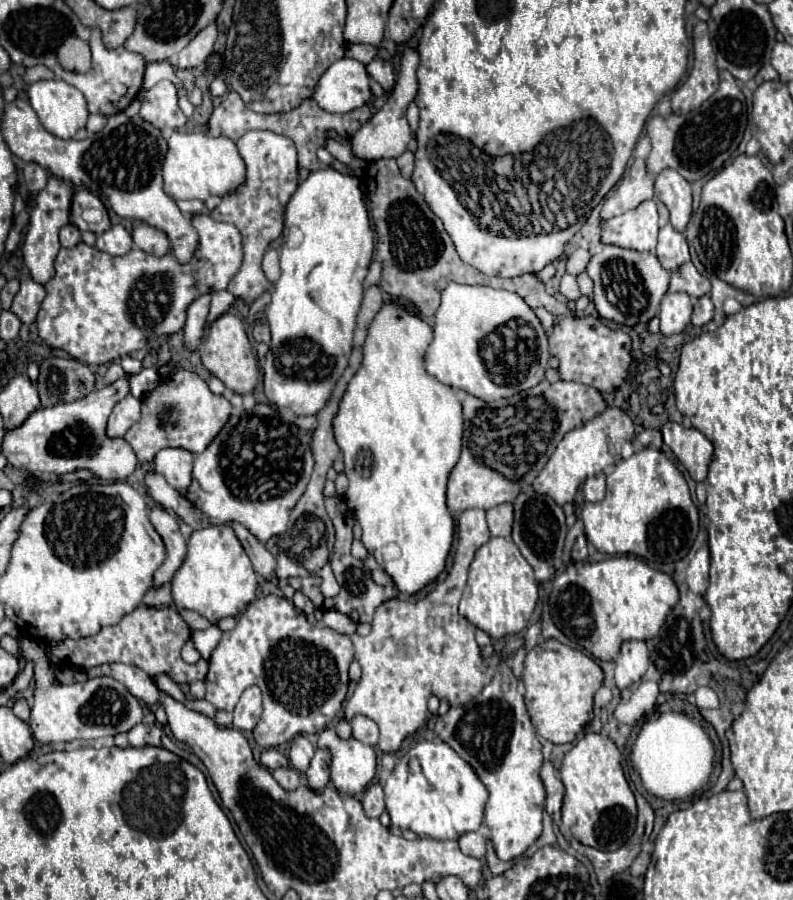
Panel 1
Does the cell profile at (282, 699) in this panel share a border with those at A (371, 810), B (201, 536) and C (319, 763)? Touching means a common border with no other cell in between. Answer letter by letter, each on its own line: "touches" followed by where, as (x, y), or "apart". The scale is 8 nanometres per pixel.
A: apart
B: touches (246, 606)
C: apart

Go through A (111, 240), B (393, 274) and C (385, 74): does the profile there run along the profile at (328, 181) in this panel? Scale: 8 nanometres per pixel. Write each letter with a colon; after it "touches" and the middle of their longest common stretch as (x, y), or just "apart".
A: apart
B: touches (371, 224)
C: apart

